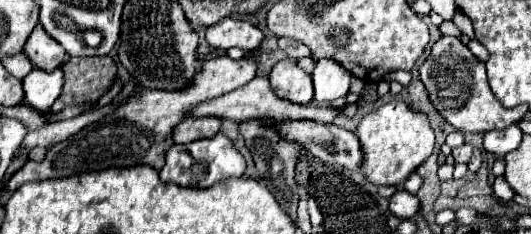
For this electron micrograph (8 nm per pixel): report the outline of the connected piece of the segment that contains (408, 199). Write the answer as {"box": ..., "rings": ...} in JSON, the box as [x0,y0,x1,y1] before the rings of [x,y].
{"box":[390,190,420,218],"rings":[[[398,190],[390,198],[390,212],[398,218],[414,218],[418,214],[420,200],[416,194],[410,194],[406,190]]]}

